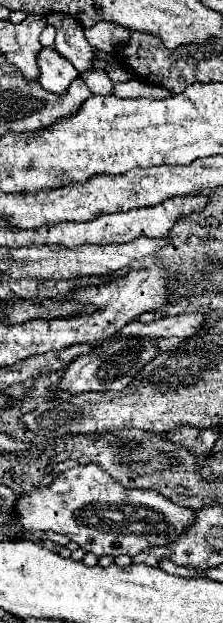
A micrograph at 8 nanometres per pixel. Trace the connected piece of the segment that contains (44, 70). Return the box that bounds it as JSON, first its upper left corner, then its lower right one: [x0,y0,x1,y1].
[39,48,79,94]

